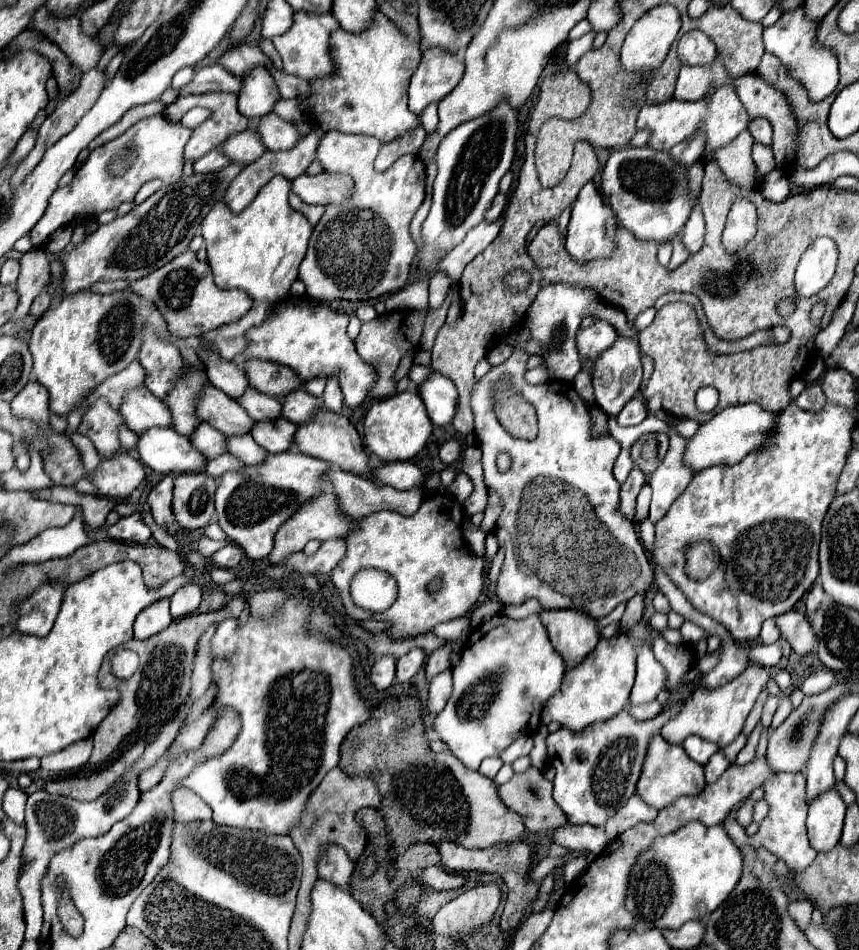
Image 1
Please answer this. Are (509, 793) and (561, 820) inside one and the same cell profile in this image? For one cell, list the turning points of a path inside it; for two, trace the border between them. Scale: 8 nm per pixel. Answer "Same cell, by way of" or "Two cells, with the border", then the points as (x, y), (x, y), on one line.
Same cell, by way of (559, 819)

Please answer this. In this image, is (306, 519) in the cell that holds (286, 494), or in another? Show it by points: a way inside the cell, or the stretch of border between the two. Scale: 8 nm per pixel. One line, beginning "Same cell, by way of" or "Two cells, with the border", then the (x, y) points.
Two cells, with the border (266, 561), (273, 549), (274, 537), (278, 533), (278, 529), (298, 509), (302, 509), (312, 497), (315, 497), (324, 489)

